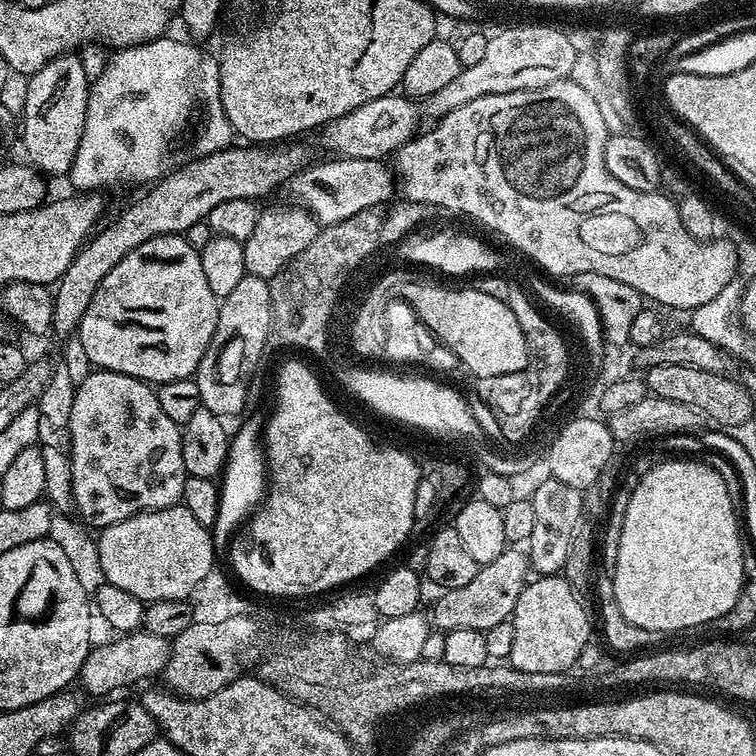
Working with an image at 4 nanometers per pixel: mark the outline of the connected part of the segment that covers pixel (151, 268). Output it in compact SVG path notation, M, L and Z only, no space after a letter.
M183 235L155 236L150 238L150 242L142 242L142 246L138 246L130 254L126 254L126 258L122 258L122 262L118 262L118 266L114 266L114 270L110 270L110 274L106 274L106 278L102 278L86 314L80 319L78 337L82 342L83 349L89 356L89 362L92 366L106 372L121 372L139 380L147 380L153 386L159 386L170 383L172 380L187 380L195 377L196 368L202 362L202 358L214 338L219 309L218 298L210 290L210 282L206 282L206 270L201 253Z

